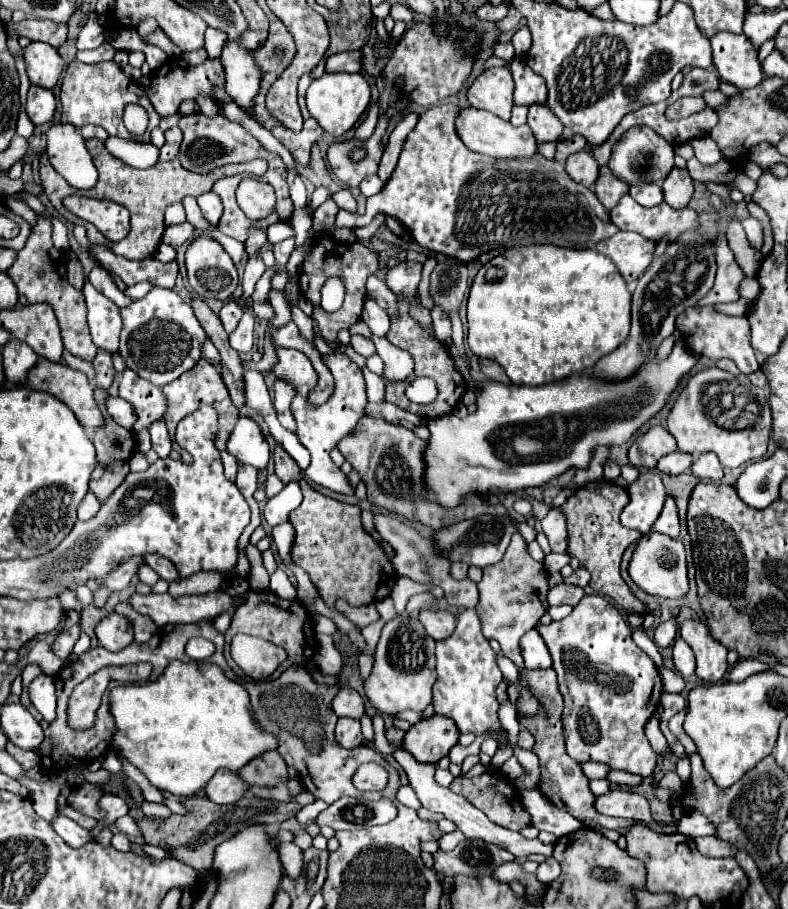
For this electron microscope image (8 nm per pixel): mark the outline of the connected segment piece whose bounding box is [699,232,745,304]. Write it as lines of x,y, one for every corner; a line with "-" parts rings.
723,232
717,234
717,242
715,242
715,254
717,254
717,276
715,276
715,286
709,292
709,296
705,296
703,300
699,300
699,304
717,304
717,302
735,302
739,298
737,294
737,286
741,284
741,280
745,278
745,274
741,272
739,264
735,262
733,250
727,244
727,238

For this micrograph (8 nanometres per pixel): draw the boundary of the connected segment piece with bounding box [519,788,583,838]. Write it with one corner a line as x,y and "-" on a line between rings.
529,788
529,790
519,790
523,808
531,814
531,824
537,830
545,830
555,834
557,838
563,838
567,834
573,834
581,830
581,822
575,820
571,814
561,810
551,803
541,792
539,788

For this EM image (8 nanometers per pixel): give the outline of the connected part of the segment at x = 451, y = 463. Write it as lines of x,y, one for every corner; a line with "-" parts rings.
677,340
671,356
665,362
655,362
645,368
645,376
637,376
633,384
617,384
617,388
609,388
609,384
597,384
593,376
589,376
591,368
569,376
561,382
553,382
547,386
505,386
499,382
483,382
477,390
477,412
467,418
457,418
455,414
441,416
437,420
429,420
427,428
431,430
431,438
425,450
427,476
433,500
443,506
457,506
465,492
477,490
479,494
487,494
487,490
521,490
531,486
541,486
551,478
563,474
567,468
587,468
591,458
591,450
599,444
613,446
629,440
633,432
637,432
653,414
657,414
665,402
669,392
675,390
681,376
685,376
697,358
685,348
683,340

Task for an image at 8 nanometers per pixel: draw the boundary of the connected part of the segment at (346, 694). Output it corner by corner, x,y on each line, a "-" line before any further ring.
343,686
339,694
333,698
333,710
337,716
349,716
349,718
361,718
365,712
363,698
357,690

